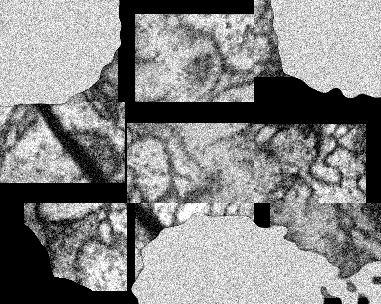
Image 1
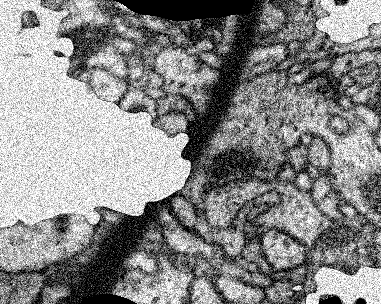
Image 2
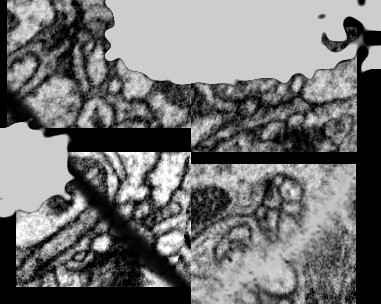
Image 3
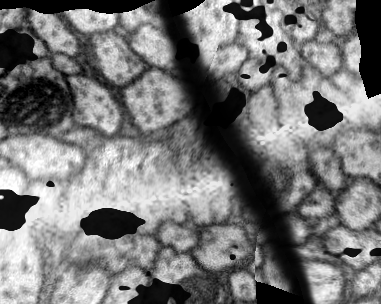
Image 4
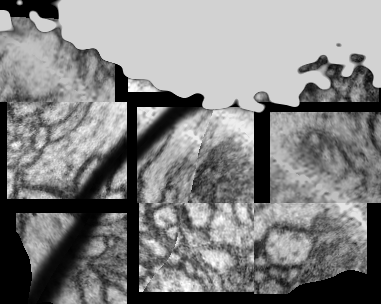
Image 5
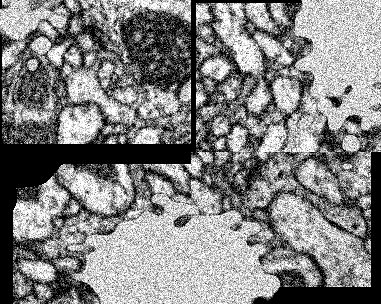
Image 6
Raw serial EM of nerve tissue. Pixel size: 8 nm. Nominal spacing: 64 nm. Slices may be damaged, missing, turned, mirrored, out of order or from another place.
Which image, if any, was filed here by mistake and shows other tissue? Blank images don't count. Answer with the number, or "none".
4

